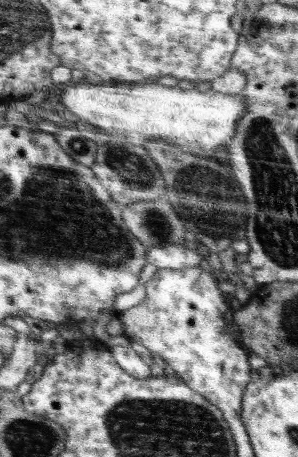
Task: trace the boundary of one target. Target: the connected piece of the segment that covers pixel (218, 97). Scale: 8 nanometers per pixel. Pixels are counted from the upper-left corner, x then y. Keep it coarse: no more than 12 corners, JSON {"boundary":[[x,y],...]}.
{"boundary":[[70,83],[64,109],[111,137],[214,155],[245,95]]}

